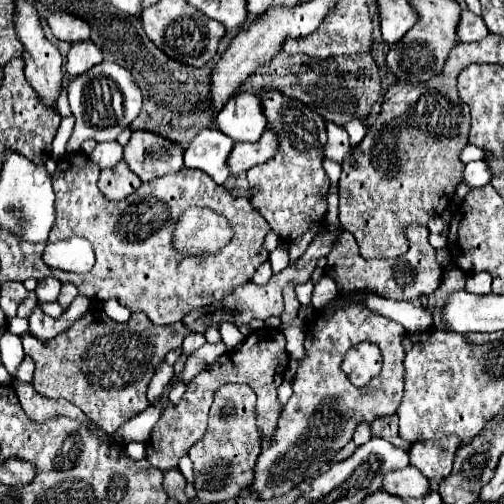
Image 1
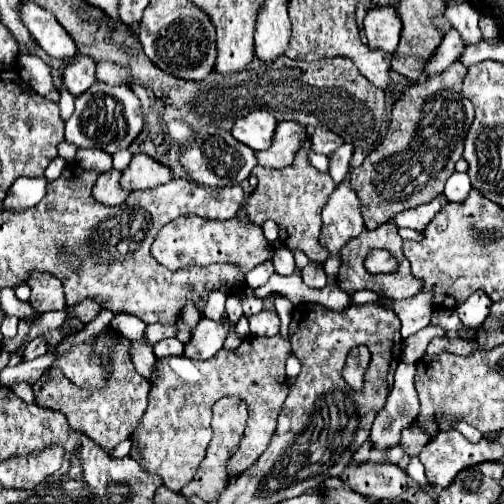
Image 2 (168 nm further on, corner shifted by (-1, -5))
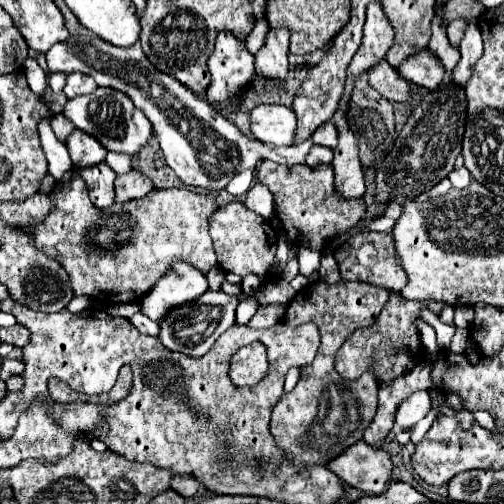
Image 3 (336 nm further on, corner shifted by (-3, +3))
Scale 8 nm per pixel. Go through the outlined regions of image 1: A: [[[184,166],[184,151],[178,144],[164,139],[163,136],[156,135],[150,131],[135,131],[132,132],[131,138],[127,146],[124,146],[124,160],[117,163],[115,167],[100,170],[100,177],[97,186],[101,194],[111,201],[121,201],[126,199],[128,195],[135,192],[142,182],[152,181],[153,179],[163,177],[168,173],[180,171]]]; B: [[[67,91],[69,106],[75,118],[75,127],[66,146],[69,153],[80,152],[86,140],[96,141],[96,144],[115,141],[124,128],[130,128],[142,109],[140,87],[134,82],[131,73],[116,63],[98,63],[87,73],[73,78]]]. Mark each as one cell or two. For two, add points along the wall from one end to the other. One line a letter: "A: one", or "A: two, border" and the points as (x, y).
A: two, border (124, 160), (132, 171), (142, 181)
B: one

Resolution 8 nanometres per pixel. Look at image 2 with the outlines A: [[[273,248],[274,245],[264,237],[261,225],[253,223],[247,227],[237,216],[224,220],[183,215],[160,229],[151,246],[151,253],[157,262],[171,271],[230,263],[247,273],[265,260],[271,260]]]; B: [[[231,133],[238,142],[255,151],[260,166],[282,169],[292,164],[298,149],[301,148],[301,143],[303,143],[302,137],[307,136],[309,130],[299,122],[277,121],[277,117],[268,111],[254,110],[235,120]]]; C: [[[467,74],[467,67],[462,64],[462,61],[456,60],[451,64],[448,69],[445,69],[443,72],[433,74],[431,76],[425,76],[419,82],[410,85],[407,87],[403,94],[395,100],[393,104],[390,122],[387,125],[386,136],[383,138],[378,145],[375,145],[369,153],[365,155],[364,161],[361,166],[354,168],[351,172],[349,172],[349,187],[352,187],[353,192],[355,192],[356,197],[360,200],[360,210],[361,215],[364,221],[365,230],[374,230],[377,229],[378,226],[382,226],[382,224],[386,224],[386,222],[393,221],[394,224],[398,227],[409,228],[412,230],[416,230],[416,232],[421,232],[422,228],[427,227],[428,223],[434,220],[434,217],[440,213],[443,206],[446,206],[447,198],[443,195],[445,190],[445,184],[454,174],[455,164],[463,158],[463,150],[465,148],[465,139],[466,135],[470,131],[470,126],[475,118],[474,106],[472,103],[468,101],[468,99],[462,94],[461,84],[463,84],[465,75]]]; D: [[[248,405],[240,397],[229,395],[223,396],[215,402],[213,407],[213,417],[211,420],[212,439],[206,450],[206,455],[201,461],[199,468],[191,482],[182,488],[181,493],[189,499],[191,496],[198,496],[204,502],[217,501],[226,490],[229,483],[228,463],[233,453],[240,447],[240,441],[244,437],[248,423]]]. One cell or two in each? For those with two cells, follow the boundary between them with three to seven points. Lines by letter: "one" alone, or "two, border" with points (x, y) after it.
A: one
B: two, border (277, 121), (270, 144), (266, 149), (255, 151)
C: two, border (442, 195), (440, 194), (425, 203), (400, 211), (393, 220)
D: one

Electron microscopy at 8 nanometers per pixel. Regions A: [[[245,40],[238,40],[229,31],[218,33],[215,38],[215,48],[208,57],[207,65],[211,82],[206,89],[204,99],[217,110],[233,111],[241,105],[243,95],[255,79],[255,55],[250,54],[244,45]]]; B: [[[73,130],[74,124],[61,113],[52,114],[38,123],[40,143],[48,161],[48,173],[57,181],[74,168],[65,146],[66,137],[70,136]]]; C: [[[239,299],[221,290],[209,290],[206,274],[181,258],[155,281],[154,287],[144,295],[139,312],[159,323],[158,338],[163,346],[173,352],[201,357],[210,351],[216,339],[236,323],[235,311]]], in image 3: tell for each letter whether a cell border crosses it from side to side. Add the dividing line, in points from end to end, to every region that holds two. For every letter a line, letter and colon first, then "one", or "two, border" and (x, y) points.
A: one
B: two, border (50, 117), (51, 130), (64, 142)
C: two, border (208, 288), (202, 295), (170, 307), (158, 322)

